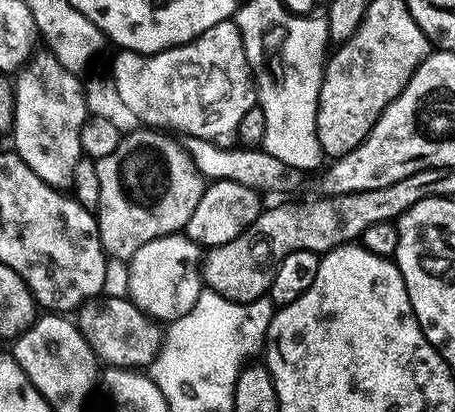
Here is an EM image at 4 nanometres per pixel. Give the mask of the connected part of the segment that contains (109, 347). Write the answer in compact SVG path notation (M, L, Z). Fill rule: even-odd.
M98 295L89 301L84 301L75 313L77 330L81 332L83 339L87 339L98 362L115 369L136 371L152 366L153 360L157 358L157 352L161 349L162 326L133 304L128 296L105 296Z

